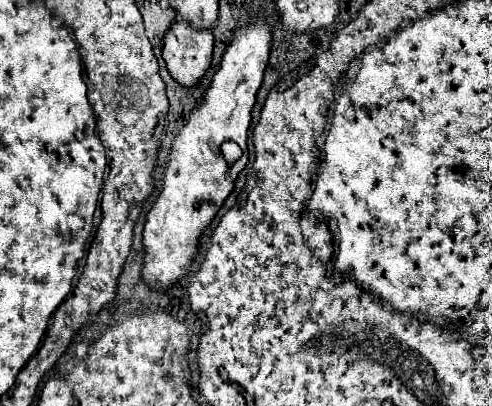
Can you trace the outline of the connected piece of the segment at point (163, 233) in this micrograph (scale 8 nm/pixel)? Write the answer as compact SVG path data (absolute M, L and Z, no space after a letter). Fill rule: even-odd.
M256 18L252 26L238 30L230 46L224 52L218 74L214 76L210 88L204 94L202 104L192 110L188 124L176 136L168 168L164 172L164 186L148 212L144 226L144 266L142 280L152 290L164 292L172 288L190 270L190 262L198 252L198 240L202 232L210 226L216 212L222 208L224 200L234 188L238 174L248 162L246 136L250 126L250 112L256 102L256 92L262 84L264 68L270 54L270 20ZM222 142L236 142L242 148L242 158L232 166L226 164L220 146Z

